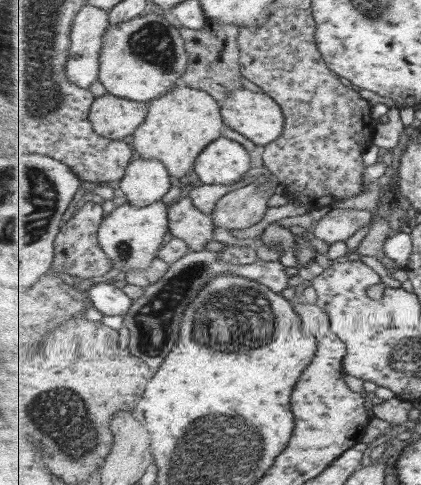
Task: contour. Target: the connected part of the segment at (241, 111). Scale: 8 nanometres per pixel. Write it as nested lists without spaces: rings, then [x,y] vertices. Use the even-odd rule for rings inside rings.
[[[238,90],[226,95],[226,102],[221,105],[223,121],[226,126],[240,133],[254,145],[266,147],[275,140],[282,138],[286,117],[284,117],[283,105],[278,104],[266,92],[250,92],[250,90]]]

